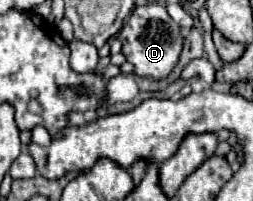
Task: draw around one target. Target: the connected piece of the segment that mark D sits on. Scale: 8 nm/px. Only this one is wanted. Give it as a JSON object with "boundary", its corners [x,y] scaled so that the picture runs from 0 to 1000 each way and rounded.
{"boundary":[[[526,80],[526,100],[502,100],[478,139],[470,199],[486,209],[478,259],[534,328],[534,368],[589,378],[605,398],[636,398],[684,348],[723,229],[715,139],[684,109],[676,80]]]}

